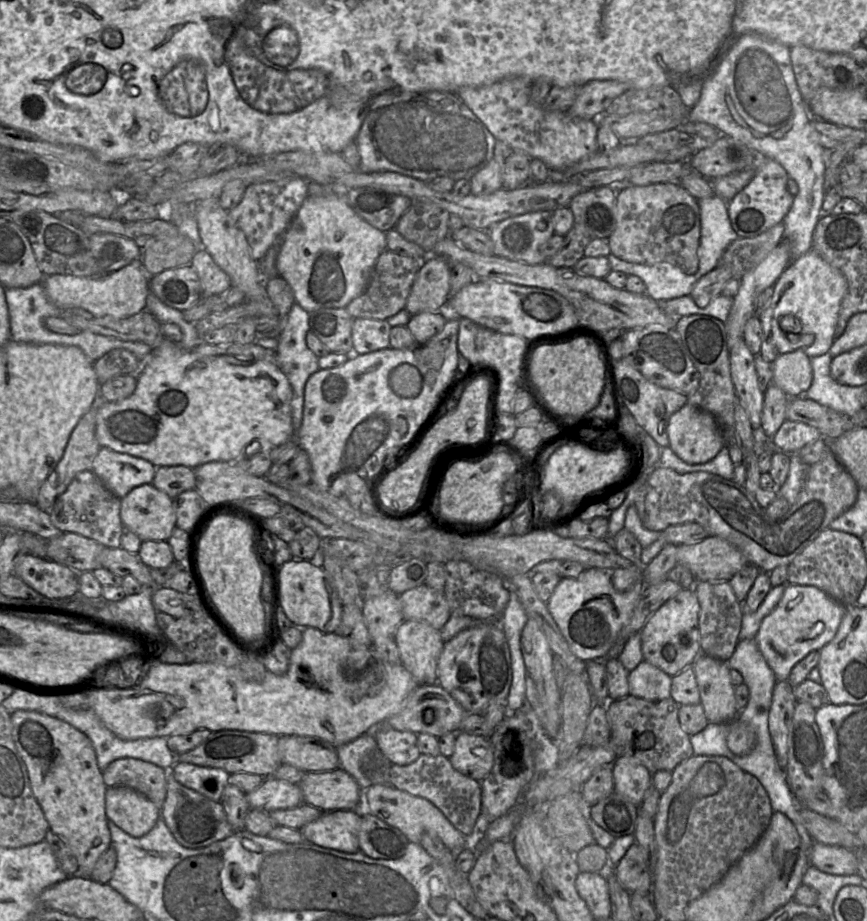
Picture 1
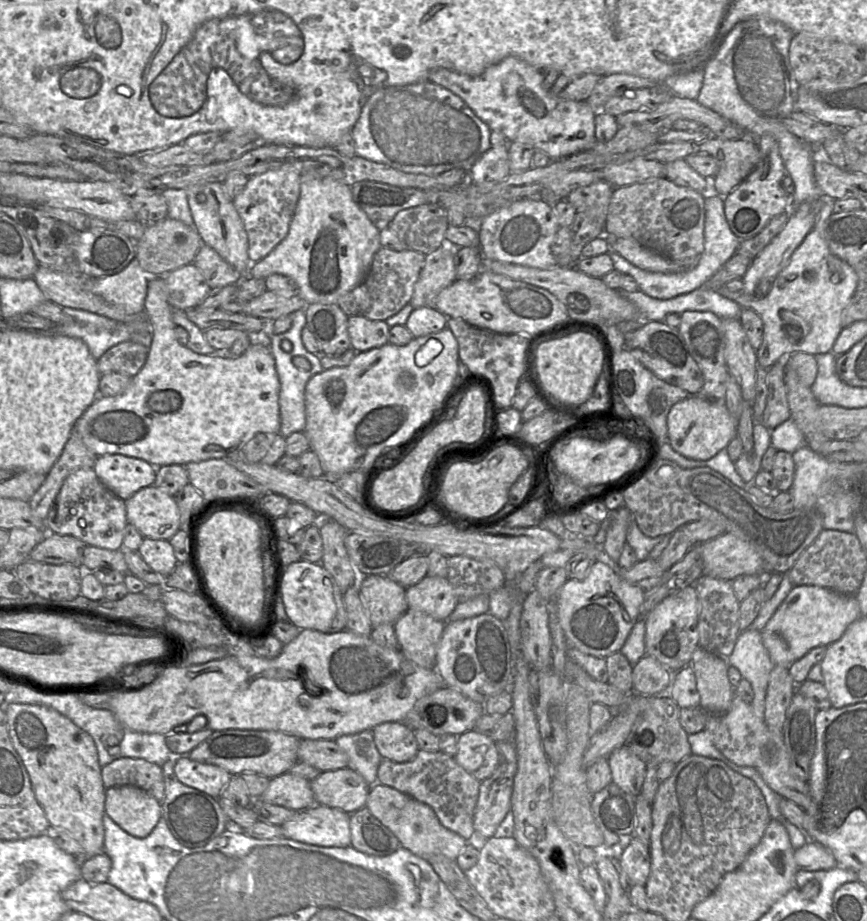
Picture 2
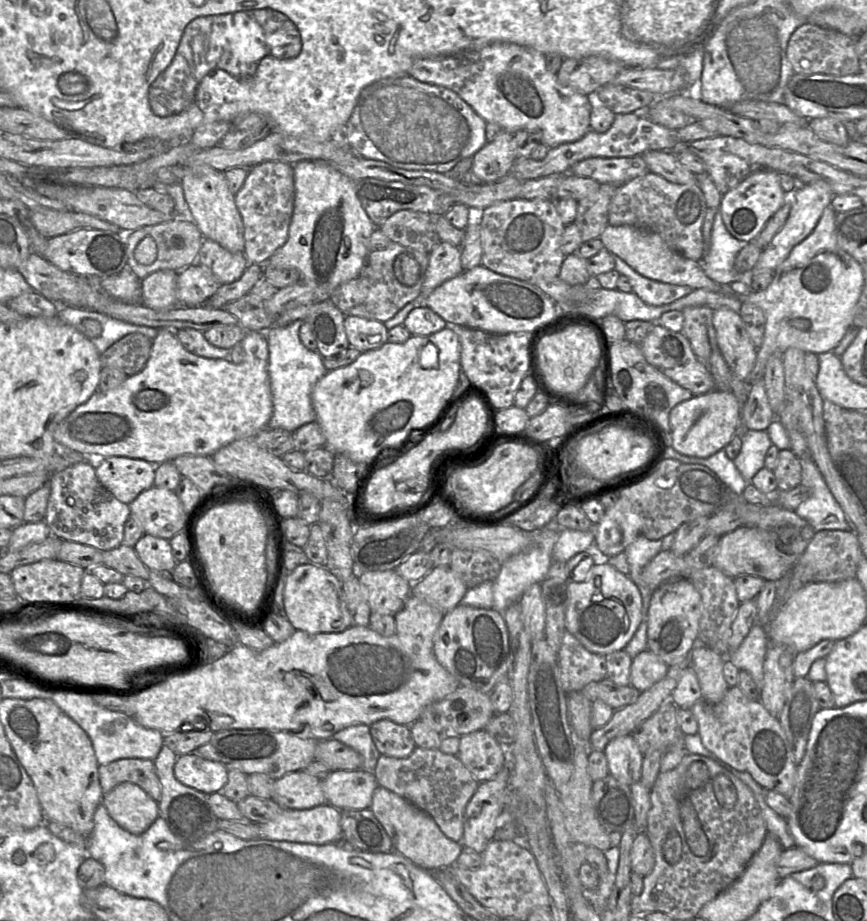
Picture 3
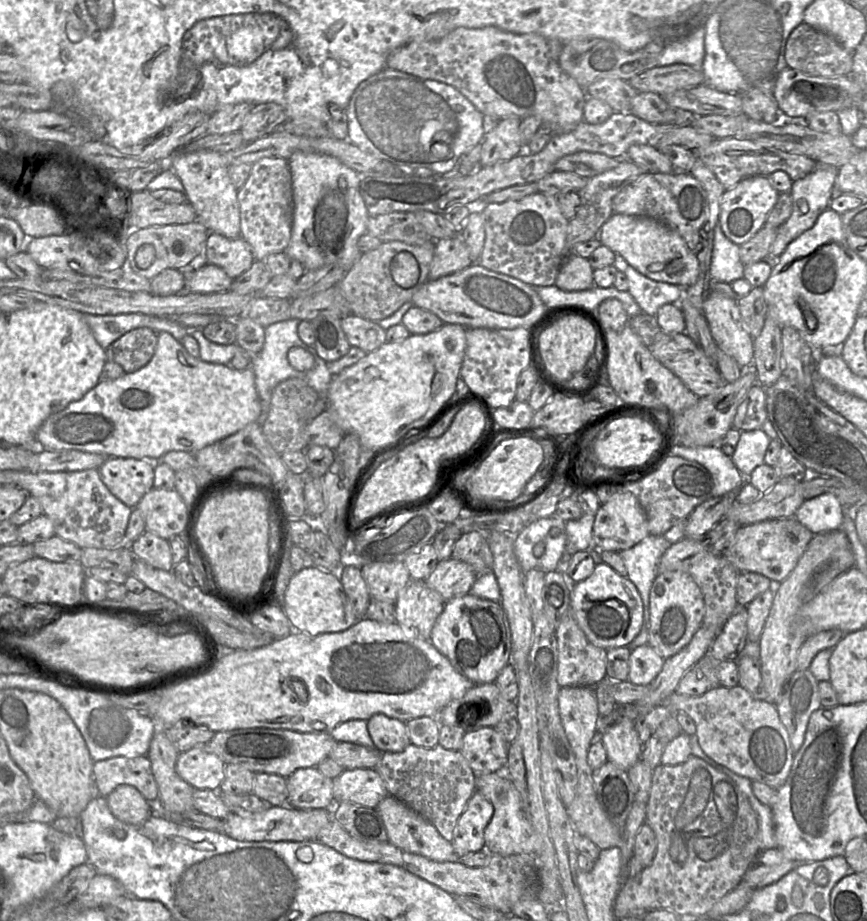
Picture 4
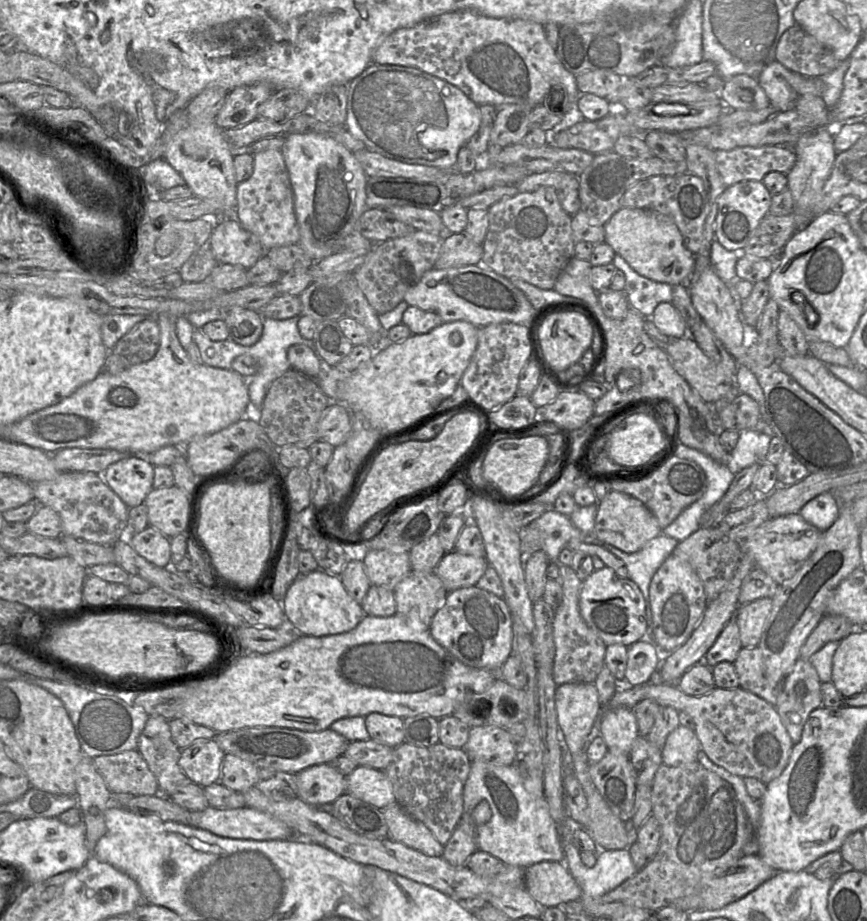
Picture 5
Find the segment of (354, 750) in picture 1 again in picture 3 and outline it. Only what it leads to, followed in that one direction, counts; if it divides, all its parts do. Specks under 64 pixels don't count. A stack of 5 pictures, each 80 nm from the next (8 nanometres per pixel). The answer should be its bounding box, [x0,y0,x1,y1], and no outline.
[332,725,381,774]

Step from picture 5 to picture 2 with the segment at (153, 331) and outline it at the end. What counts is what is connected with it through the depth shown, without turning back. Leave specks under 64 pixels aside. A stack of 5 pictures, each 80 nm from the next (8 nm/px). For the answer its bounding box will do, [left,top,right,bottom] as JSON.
[97,342,149,377]

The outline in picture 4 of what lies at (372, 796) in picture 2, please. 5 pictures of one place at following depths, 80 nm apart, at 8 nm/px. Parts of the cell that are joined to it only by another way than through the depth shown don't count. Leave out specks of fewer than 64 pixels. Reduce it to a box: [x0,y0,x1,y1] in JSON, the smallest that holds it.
[376,795,459,862]

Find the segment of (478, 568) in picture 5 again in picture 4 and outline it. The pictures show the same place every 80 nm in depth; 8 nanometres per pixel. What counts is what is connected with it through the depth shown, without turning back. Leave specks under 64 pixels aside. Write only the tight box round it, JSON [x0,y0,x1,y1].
[425,557,477,601]

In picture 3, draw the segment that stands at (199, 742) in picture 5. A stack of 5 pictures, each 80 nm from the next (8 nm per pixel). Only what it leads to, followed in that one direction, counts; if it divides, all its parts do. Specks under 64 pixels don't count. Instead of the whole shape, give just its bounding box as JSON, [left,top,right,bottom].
[174,752,228,794]

